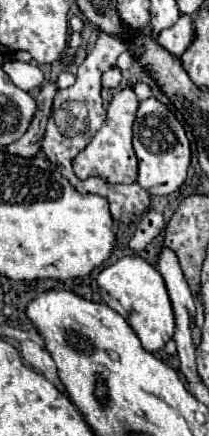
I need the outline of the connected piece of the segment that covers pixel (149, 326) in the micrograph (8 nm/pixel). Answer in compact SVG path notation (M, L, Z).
M125 256L115 264L103 268L97 276L97 286L101 300L129 322L147 352L157 352L165 346L167 340L171 340L175 330L171 300L167 296L161 274L143 258Z

